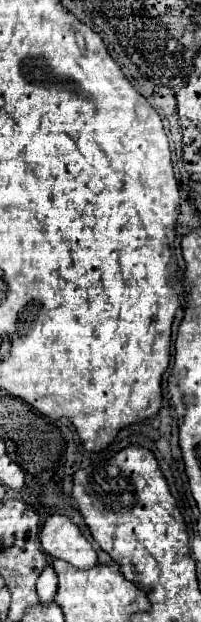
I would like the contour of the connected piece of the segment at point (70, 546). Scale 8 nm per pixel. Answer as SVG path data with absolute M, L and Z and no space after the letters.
M52 515L40 529L40 543L44 539L44 553L64 559L78 569L88 569L98 563L96 551L84 539L80 529L64 515Z

